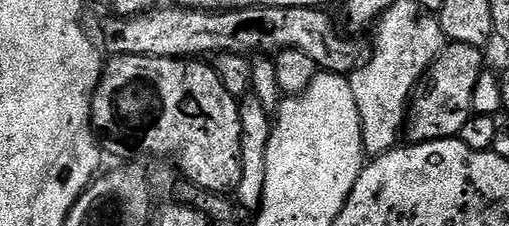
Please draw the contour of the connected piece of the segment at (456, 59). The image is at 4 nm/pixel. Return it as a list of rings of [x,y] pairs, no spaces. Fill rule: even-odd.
[[[449,42],[441,49],[410,99],[403,125],[403,136],[408,143],[426,144],[432,140],[460,137],[473,111],[472,95],[483,71],[481,55],[482,49],[466,44]]]

